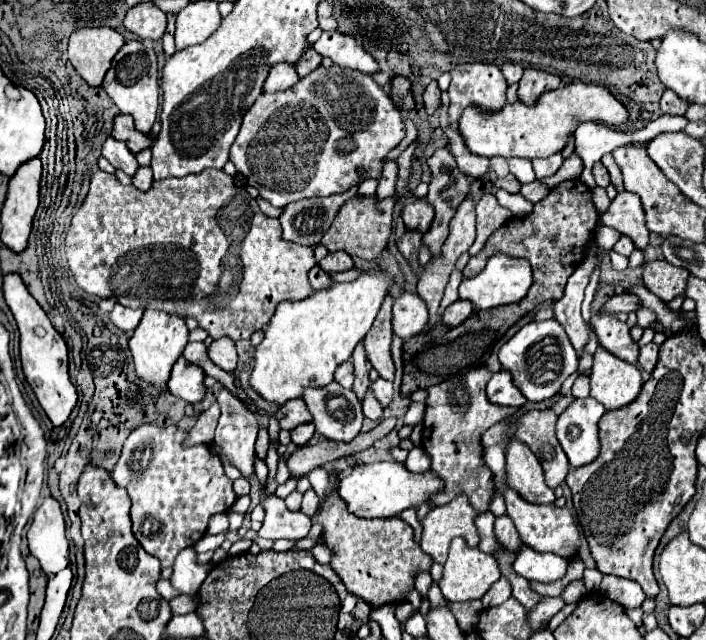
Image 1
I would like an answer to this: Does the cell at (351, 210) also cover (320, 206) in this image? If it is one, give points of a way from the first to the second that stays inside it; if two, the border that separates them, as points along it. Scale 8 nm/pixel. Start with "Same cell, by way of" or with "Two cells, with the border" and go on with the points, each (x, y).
Two cells, with the border (320, 244), (323, 236), (332, 226), (342, 205), (356, 196)

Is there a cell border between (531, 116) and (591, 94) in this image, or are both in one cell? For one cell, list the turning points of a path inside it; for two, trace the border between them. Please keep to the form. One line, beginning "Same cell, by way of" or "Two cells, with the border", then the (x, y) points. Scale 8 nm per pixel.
Same cell, by way of (563, 106)

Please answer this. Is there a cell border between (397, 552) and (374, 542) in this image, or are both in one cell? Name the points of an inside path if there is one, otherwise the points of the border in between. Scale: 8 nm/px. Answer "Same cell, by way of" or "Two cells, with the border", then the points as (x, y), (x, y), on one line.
Same cell, by way of (378, 551)

